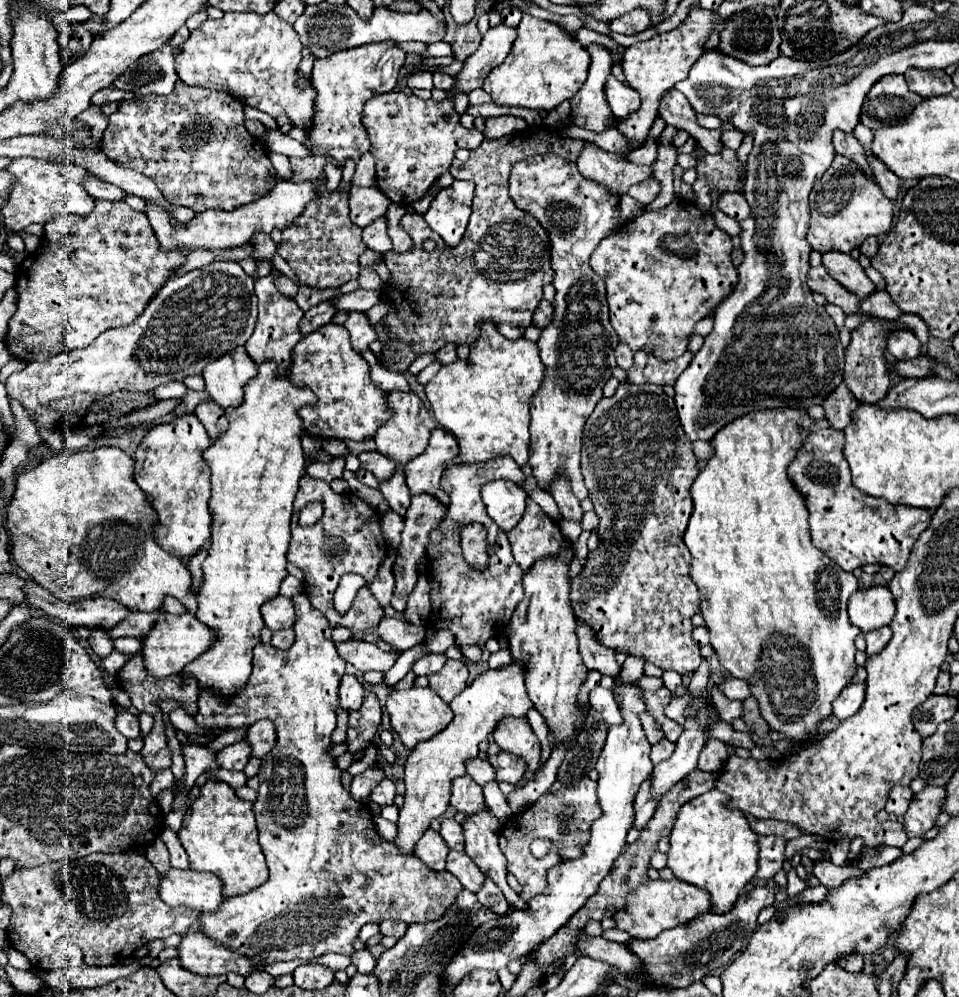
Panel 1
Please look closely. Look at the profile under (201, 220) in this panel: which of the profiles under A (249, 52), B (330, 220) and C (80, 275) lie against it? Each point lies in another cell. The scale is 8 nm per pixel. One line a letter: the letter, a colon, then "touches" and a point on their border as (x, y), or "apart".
A: apart
B: touches (303, 210)
C: touches (158, 241)

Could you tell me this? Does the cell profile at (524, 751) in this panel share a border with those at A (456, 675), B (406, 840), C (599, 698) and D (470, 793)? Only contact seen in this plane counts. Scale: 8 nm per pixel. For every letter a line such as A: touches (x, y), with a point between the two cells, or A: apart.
A: apart
B: touches (504, 717)
C: apart
D: apart

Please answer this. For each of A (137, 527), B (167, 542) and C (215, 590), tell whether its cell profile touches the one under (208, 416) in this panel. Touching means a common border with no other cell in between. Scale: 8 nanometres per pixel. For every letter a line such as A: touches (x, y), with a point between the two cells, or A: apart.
A: apart
B: touches (203, 426)
C: touches (226, 429)

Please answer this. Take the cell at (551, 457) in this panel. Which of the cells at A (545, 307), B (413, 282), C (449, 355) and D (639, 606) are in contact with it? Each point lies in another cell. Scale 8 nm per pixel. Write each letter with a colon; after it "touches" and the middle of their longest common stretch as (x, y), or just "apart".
A: touches (552, 317)
B: touches (532, 213)
C: apart
D: touches (581, 448)

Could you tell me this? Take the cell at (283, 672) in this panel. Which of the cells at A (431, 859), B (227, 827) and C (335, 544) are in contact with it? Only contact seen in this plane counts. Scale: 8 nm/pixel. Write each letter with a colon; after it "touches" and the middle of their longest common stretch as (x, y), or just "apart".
A: touches (425, 863)
B: touches (263, 855)
C: touches (317, 609)

